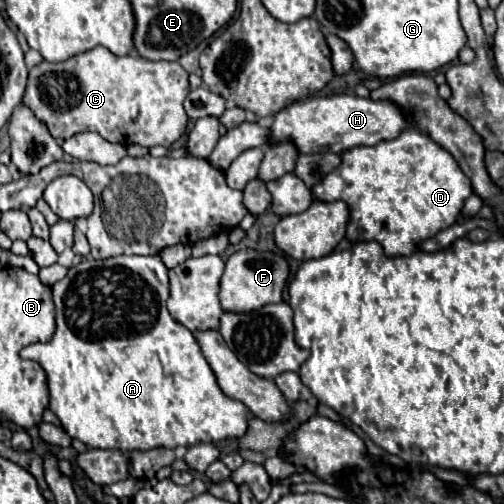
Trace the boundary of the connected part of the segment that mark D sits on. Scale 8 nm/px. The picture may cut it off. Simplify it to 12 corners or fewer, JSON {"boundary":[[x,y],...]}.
{"boundary":[[426,133],[344,151],[312,191],[346,239],[412,255],[472,195]]}

